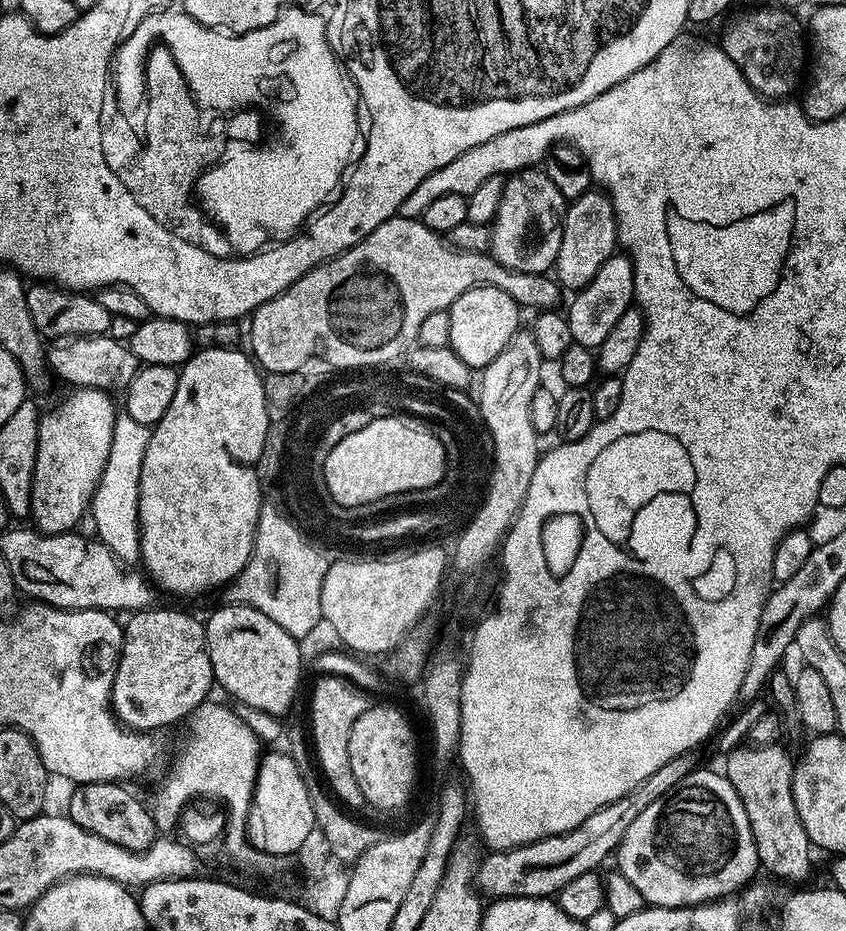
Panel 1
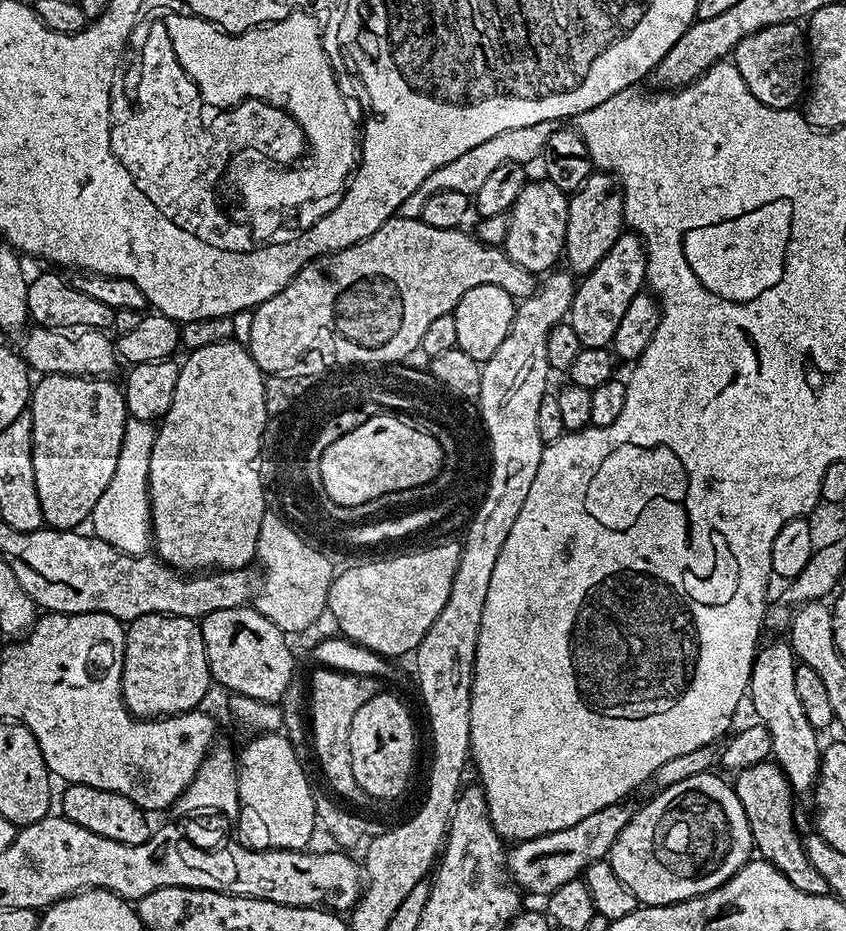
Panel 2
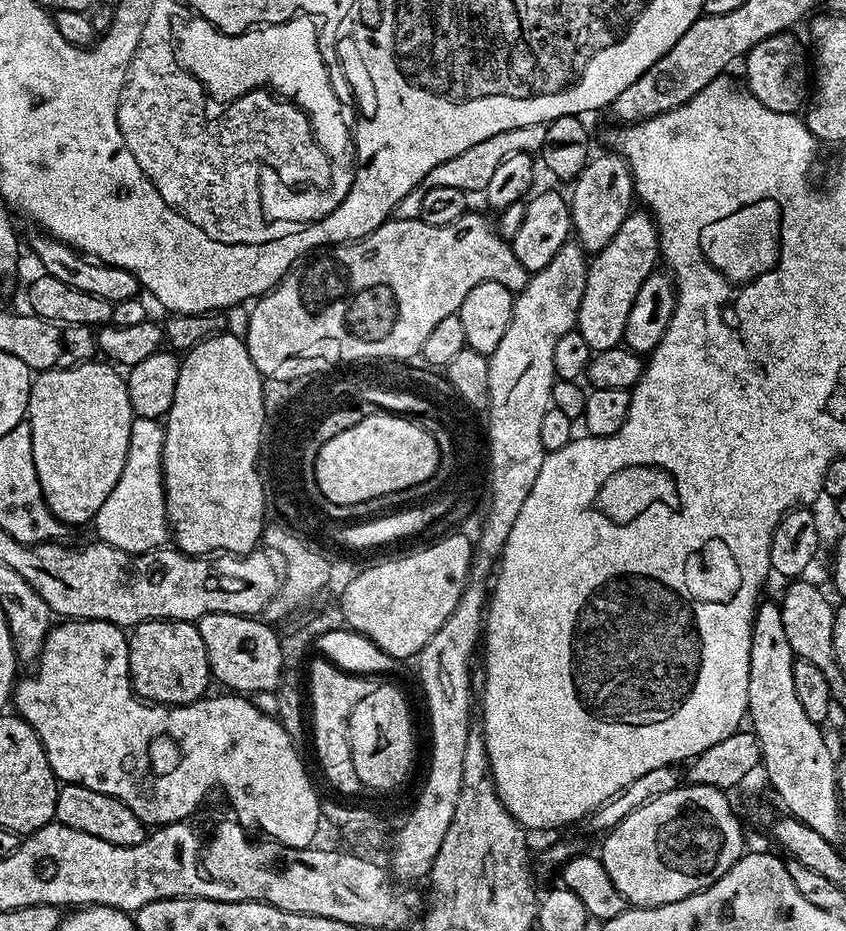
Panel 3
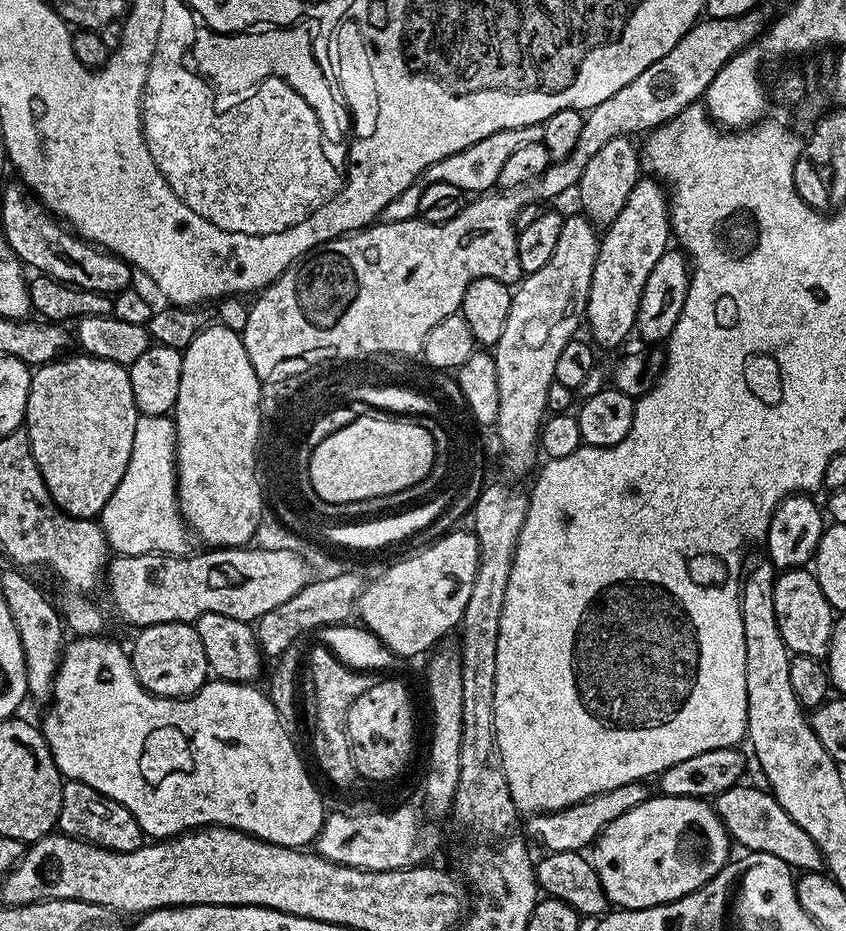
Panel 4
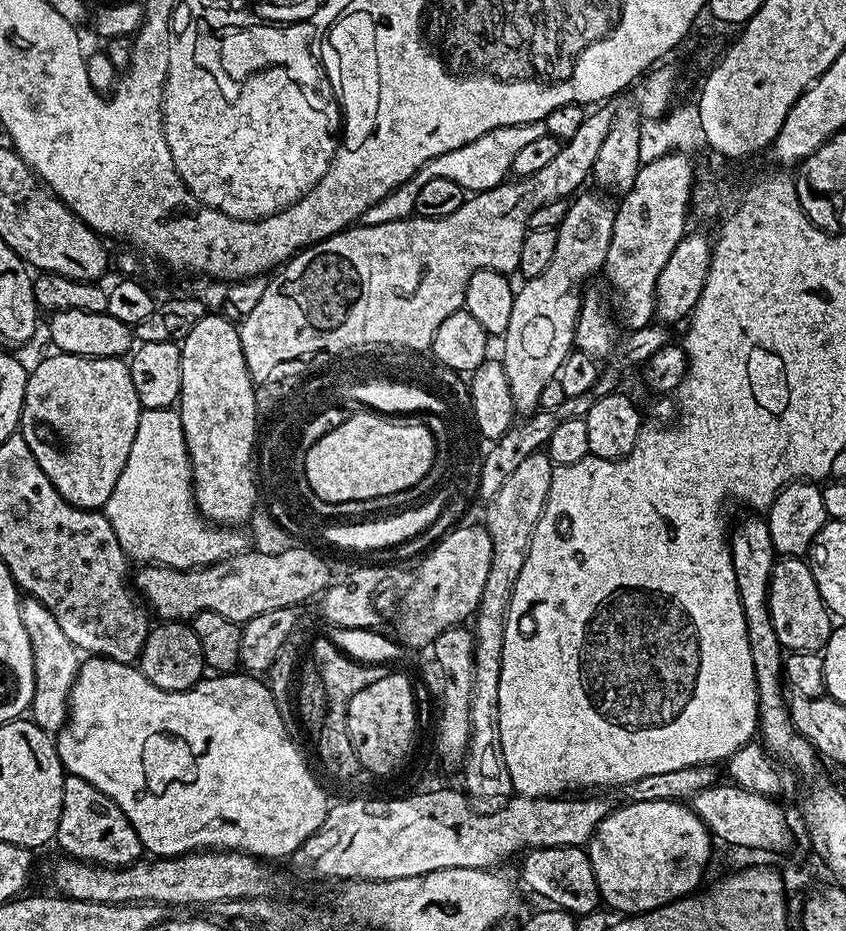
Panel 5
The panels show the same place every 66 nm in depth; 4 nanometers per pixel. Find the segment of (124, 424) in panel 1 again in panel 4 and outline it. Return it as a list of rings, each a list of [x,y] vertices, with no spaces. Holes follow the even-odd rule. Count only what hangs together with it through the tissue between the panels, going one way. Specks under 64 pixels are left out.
[[[137,415],[134,450],[130,450],[126,474],[122,474],[122,482],[118,482],[114,494],[110,494],[110,502],[106,502],[106,506],[100,511],[98,523],[109,549],[122,556],[151,552],[161,552],[163,556],[183,556],[189,551],[190,532],[180,514],[180,503],[176,501],[176,421],[171,415]]]

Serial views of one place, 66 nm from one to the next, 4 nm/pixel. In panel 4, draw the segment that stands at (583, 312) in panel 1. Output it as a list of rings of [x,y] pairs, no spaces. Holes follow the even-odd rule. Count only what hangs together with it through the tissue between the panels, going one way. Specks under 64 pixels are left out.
[[[641,178],[634,190],[630,190],[630,198],[626,198],[622,214],[607,225],[600,237],[598,262],[594,262],[594,278],[590,282],[586,313],[587,327],[588,324],[592,327],[591,339],[597,345],[616,348],[628,335],[633,335],[638,304],[642,302],[642,288],[646,286],[646,278],[650,278],[650,270],[654,270],[658,258],[669,251],[671,230],[669,193],[662,187],[661,181]]]

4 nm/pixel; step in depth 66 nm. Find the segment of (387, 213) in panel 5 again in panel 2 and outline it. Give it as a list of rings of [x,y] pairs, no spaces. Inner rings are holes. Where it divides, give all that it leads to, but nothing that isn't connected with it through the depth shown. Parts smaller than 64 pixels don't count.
[[[547,120],[538,122],[534,126],[518,126],[510,130],[502,130],[502,134],[494,134],[494,138],[486,138],[486,142],[473,146],[472,149],[466,150],[466,154],[454,158],[454,162],[446,162],[446,166],[438,166],[438,170],[434,170],[434,174],[427,176],[422,186],[418,186],[418,190],[414,190],[414,194],[410,194],[406,202],[402,202],[398,213],[399,219],[419,220],[422,206],[426,206],[426,198],[430,198],[430,194],[438,194],[438,190],[458,190],[458,194],[475,197],[476,191],[486,183],[486,177],[497,166],[502,166],[502,162],[531,165],[531,160],[535,156],[537,159],[543,153],[544,143],[546,138],[550,138],[553,127],[553,121]]]

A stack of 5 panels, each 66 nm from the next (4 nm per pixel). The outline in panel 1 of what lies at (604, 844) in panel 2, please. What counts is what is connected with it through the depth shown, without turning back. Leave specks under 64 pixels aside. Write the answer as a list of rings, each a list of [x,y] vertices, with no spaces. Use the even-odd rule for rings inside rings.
[[[685,754],[678,758],[670,758],[666,766],[658,766],[646,782],[634,786],[630,794],[618,798],[614,803],[602,806],[586,818],[574,830],[563,832],[557,836],[547,836],[538,842],[523,844],[517,848],[492,850],[480,861],[476,869],[475,885],[485,897],[503,898],[505,896],[555,897],[566,886],[566,882],[574,882],[578,874],[597,871],[604,859],[611,857],[619,848],[626,830],[630,830],[630,822],[650,806],[650,802],[658,802],[667,792],[672,792],[697,767],[695,755]]]

